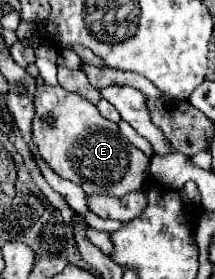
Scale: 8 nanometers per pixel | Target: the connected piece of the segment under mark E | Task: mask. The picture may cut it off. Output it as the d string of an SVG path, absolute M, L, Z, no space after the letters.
M37 85L35 117L31 121L31 137L43 161L63 179L77 183L87 193L127 195L139 191L147 179L149 157L133 145L125 145L117 123L105 119L99 109L61 85Z

